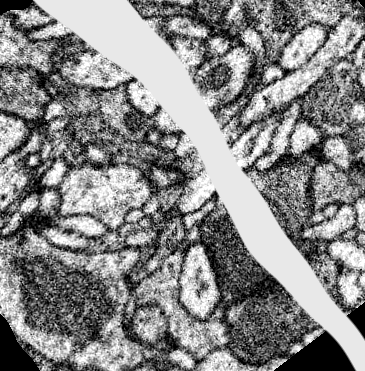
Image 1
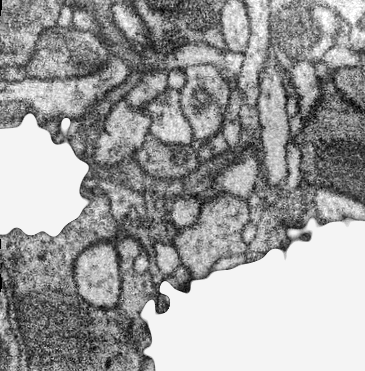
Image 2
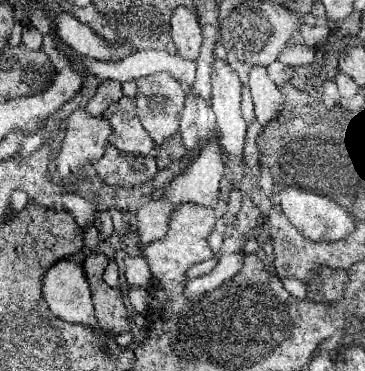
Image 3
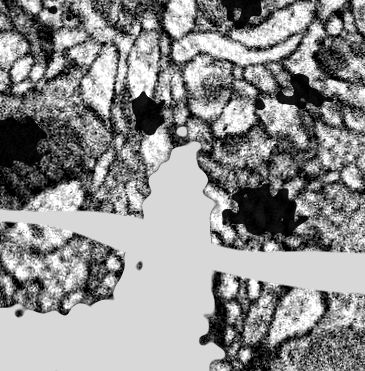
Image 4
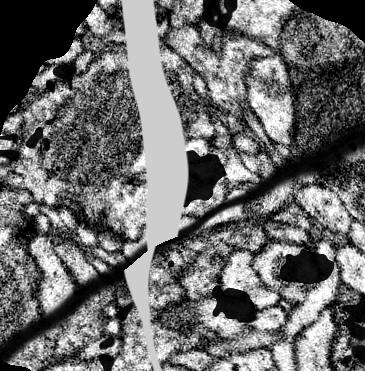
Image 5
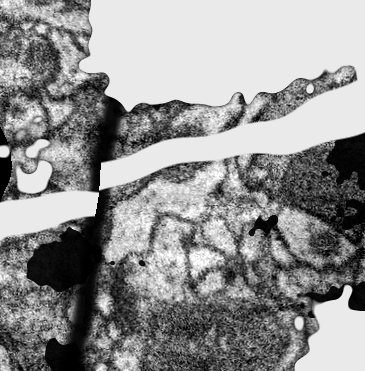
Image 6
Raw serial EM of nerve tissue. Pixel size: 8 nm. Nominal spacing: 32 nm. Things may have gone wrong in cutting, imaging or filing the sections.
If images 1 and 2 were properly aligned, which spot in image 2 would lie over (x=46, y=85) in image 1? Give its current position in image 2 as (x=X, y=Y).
(x=97, y=191)

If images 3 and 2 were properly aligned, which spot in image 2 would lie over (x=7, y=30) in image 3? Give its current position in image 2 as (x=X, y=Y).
(x=57, y=10)

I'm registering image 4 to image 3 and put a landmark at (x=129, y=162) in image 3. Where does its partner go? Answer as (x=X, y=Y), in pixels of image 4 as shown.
(x=238, y=145)

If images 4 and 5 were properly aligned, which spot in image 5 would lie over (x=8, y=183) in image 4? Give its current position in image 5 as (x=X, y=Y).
(x=314, y=83)

